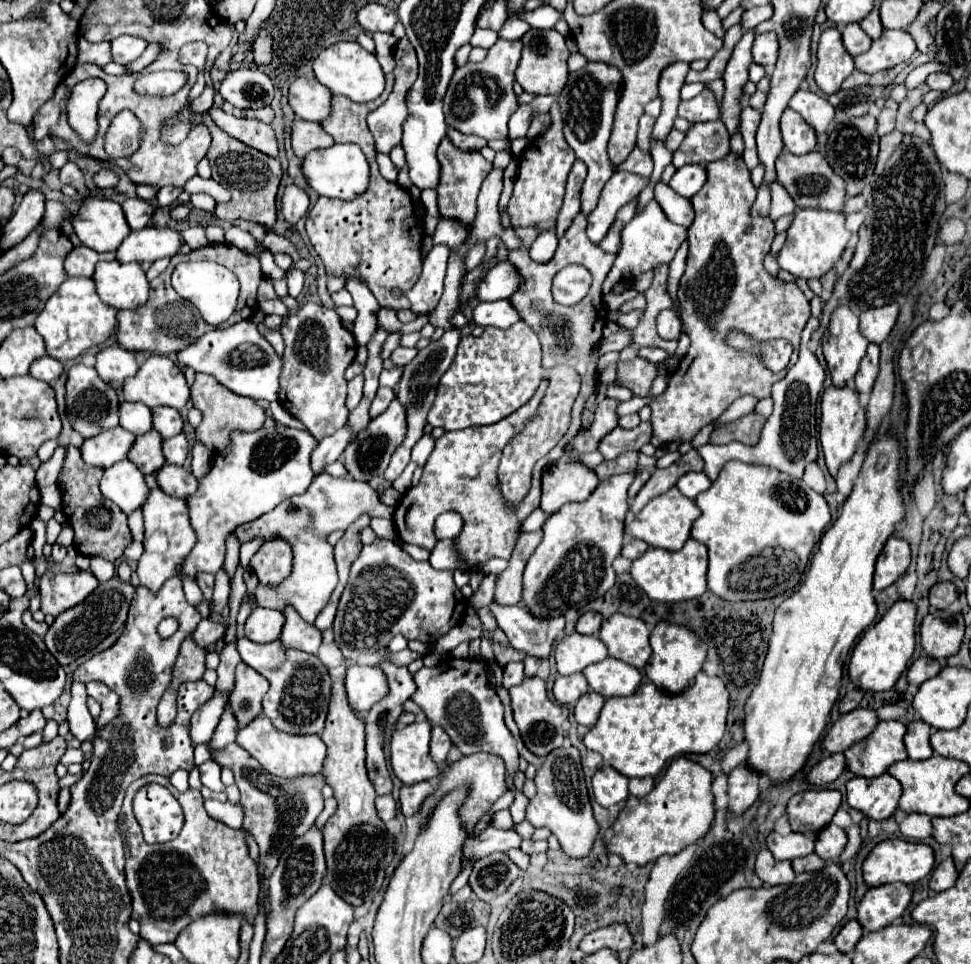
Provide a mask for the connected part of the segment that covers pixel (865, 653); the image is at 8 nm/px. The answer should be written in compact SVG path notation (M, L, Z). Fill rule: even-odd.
M897 601L879 623L869 627L855 645L849 659L849 679L861 691L887 691L897 683L907 667L915 647L915 605L911 601Z

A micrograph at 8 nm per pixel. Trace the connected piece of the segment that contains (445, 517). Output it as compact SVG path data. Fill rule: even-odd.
M443 513L441 517L437 517L435 523L435 535L439 539L453 539L459 537L463 529L463 519L459 513Z

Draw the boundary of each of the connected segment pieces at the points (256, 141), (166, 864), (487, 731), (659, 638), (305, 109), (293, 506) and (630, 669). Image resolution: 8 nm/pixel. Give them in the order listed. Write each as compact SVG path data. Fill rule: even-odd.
M211 107L209 109L211 119L215 121L215 125L219 125L219 129L225 129L227 135L243 141L245 145L277 157L279 153L279 145L277 145L277 137L271 125L259 121L259 119L239 119L233 115L227 115L221 107Z
M143 775L141 783L143 781L157 781L171 789L185 811L185 825L177 839L147 845L143 841L141 827L133 817L131 803L127 799L123 801L121 811L123 827L127 827L125 841L129 849L125 857L125 875L133 899L133 919L141 923L141 937L151 945L175 943L177 935L187 925L215 911L241 915L249 925L253 925L259 901L259 875L255 861L249 857L243 829L231 829L229 825L209 817L203 807L201 791L197 789L179 793L163 775Z
M447 657L435 667L421 667L413 675L413 681L417 685L417 691L413 693L411 699L425 711L425 715L435 725L441 725L447 731L447 735L461 749L463 755L485 751L485 753L497 753L505 759L507 785L511 789L515 771L519 767L519 753L511 731L503 723L503 705L497 693L489 689L485 663ZM459 701L473 701L473 703L459 703Z
M657 623L651 631L651 649L653 655L645 665L645 673L657 689L667 693L681 693L689 685L693 685L695 675L703 669L707 657L707 645L697 645L697 639L681 625L673 623Z
M301 77L289 87L289 105L299 119L321 123L331 115L331 93L317 79Z
M327 473L315 477L309 489L303 495L295 495L285 499L273 511L261 515L251 523L243 523L235 529L235 537L239 543L247 543L255 537L263 541L283 539L293 547L293 571L279 585L257 585L255 599L259 607L283 611L285 607L293 607L307 623L313 623L317 613L327 605L335 585L337 585L337 567L334 559L334 547L328 543L329 533L337 529L347 529L361 515L371 518L393 518L395 508L387 506L379 499L377 493L361 481L355 479L337 479Z
M607 657L601 663L589 665L583 675L587 677L593 691L601 693L605 699L609 697L627 697L631 695L639 683L641 673L633 665L625 661L617 661L613 657Z

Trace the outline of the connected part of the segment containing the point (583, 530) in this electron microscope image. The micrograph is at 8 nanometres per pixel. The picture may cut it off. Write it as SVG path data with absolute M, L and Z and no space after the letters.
M639 467L625 475L613 475L599 483L599 487L591 493L591 497L583 503L569 503L563 505L561 511L553 513L553 517L547 517L547 523L543 525L543 541L533 551L533 555L527 561L525 573L523 573L523 603L531 615L537 619L551 619L553 615L563 615L567 609L583 609L589 601L605 595L613 585L613 559L621 553L623 543L623 521L627 515L627 489L633 483L635 475L639 473Z

